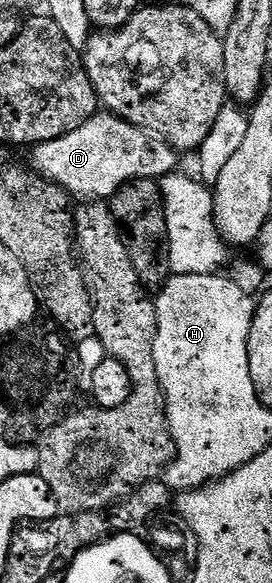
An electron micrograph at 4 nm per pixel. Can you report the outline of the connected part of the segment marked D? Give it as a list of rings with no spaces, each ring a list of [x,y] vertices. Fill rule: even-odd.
[[[109,112],[93,114],[88,124],[80,124],[76,132],[68,132],[56,140],[38,143],[33,147],[32,154],[34,154],[33,169],[49,182],[62,186],[67,194],[78,200],[109,200],[122,185],[137,178],[161,180],[179,169],[178,158],[180,158],[179,151],[173,150],[163,138],[151,134],[148,130],[142,130],[122,118],[117,118],[115,114]]]

